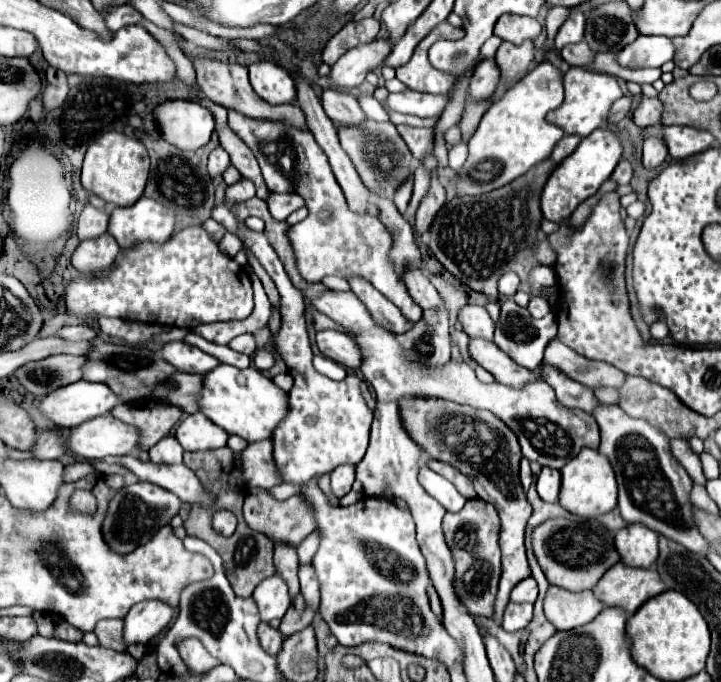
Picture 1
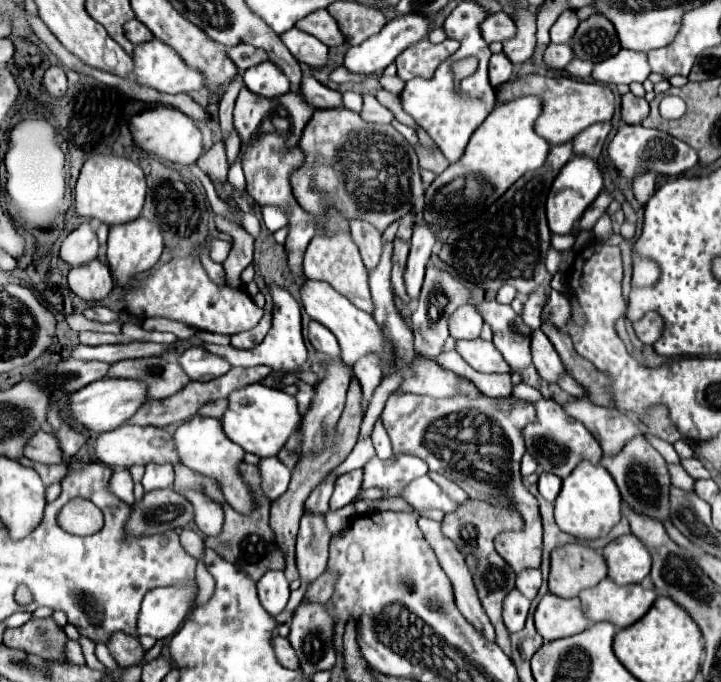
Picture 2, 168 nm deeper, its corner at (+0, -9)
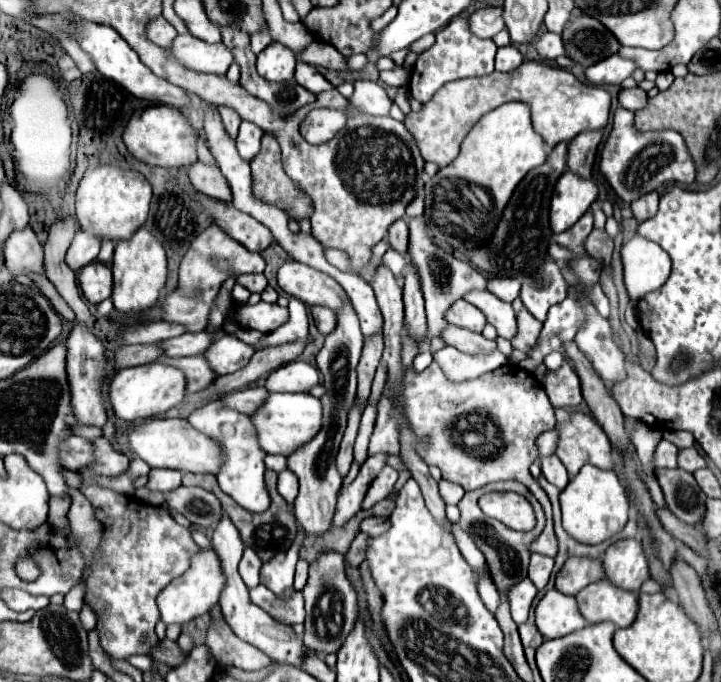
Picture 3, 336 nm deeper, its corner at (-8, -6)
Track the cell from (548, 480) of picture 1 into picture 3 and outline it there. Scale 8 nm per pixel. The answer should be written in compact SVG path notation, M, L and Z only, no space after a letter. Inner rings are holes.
M551 455L551 457L541 457L541 471L545 475L545 479L553 485L557 485L559 489L565 489L565 485L569 483L569 475L565 465L559 461L559 457Z

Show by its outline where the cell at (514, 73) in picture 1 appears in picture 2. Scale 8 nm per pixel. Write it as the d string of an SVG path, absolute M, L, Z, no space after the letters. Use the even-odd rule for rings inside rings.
M517 12L513 20L517 24L517 34L513 40L503 42L503 54L513 64L523 64L535 50L535 18L529 12Z

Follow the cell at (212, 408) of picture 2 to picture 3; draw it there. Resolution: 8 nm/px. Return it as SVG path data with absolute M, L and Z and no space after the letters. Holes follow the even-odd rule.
M245 387L241 391L227 395L223 401L231 409L237 409L237 411L247 413L247 415L255 415L259 411L259 405L263 405L265 399L267 399L265 387Z

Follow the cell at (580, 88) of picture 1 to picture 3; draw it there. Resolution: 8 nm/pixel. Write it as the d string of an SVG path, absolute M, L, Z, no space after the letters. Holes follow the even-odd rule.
M525 61L519 65L519 69L509 73L495 71L487 77L469 77L443 85L443 89L439 89L439 93L435 93L427 105L421 105L417 113L411 111L405 115L405 127L413 135L421 157L425 161L437 163L439 167L445 167L457 157L455 151L459 149L469 129L485 113L509 101L521 101L529 105L533 129L543 137L549 149L561 141L569 143L583 131L603 129L607 125L611 107L611 95L603 87L585 85L577 81L573 73L561 67L551 67L539 61Z

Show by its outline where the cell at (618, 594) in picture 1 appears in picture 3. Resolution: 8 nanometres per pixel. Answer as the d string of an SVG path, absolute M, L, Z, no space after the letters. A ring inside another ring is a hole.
M607 579L597 581L581 589L577 605L587 623L611 621L617 627L629 627L637 617L637 595L613 587Z

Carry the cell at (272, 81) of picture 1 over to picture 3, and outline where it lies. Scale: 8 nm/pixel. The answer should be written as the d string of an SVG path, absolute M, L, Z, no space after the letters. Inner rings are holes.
M273 41L257 55L257 71L269 81L287 81L295 73L295 53Z

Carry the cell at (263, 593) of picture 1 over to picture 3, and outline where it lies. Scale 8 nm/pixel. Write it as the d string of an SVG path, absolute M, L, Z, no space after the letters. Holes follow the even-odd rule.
M297 537L287 549L287 553L279 553L279 557L273 557L271 561L265 561L261 567L261 583L269 587L275 595L283 593L287 587L293 585L295 575L295 563L299 559L299 545L301 537Z

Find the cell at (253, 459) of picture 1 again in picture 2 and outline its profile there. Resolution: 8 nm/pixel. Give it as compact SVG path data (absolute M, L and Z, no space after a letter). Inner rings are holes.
M275 456L261 458L257 464L261 472L261 488L269 500L277 500L289 486L291 470Z

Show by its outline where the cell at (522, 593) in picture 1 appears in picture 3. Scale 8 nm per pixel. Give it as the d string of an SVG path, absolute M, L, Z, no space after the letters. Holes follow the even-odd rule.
M539 553L531 555L531 565L529 565L529 579L535 583L537 589L543 589L549 581L553 569L553 559L551 557L543 557Z

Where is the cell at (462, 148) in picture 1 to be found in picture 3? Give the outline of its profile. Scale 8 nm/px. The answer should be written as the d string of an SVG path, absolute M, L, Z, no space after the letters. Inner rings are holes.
M455 17L447 27L437 31L435 37L437 37L435 45L419 55L419 59L411 71L409 89L417 101L427 103L433 97L433 93L439 87L443 87L443 83L447 83L447 81L455 81L455 79L463 79L463 77L481 77L481 75L489 75L495 71L493 61L495 61L497 45L493 41L479 41L479 37L475 37L469 31L467 19Z

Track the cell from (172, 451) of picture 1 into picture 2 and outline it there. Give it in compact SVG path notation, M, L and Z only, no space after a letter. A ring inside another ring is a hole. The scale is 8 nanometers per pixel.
M147 464L141 484L145 490L169 488L169 486L173 486L173 478L175 478L173 464Z

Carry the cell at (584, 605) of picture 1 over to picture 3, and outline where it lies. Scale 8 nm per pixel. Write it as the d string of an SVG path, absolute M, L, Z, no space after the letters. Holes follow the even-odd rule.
M549 589L535 609L535 625L543 639L557 639L573 633L575 629L583 629L587 621L579 613L575 597Z

